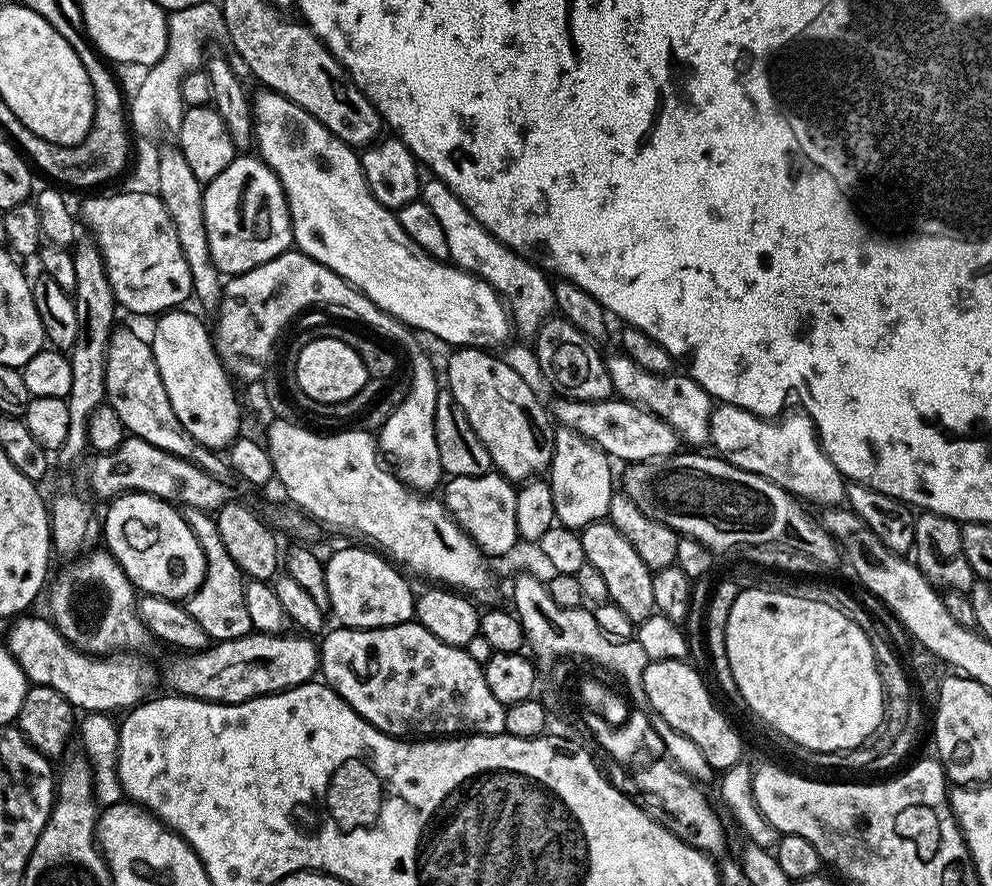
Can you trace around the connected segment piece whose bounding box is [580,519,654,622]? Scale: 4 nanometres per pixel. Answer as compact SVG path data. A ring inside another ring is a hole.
M607 519L597 521L596 524L588 524L580 532L582 550L587 563L593 564L598 573L602 574L606 582L608 600L618 606L620 616L629 616L632 622L645 620L654 612L654 584L652 582L653 569L638 558L638 550L618 534L616 527Z

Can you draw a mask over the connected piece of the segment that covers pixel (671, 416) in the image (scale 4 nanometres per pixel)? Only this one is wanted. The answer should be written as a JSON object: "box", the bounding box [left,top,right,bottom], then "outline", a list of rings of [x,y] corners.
{"box":[604,350,714,446],"outline":[[[616,350],[616,353],[605,359],[604,365],[610,374],[612,391],[621,400],[628,400],[631,404],[637,404],[640,408],[645,408],[647,412],[652,412],[662,422],[666,422],[676,431],[677,437],[684,440],[688,446],[704,446],[709,443],[710,418],[714,401],[698,382],[694,382],[687,374],[669,374],[659,376],[653,372],[642,370],[638,362],[634,362],[623,351]]]}

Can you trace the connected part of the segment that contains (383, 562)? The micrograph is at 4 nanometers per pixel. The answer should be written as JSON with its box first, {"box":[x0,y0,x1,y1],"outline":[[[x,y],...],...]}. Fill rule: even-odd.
{"box":[325,547,416,628],"outline":[[[337,547],[325,563],[331,615],[333,612],[340,619],[337,621],[346,628],[385,628],[409,623],[416,610],[416,596],[404,581],[405,573],[379,551],[368,548]]]}

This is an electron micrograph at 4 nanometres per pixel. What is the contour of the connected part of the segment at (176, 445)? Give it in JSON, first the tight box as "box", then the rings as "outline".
{"box":[106,327,235,485],"outline":[[[117,327],[111,336],[107,348],[106,364],[106,390],[107,405],[118,413],[124,424],[125,431],[140,437],[159,449],[190,461],[206,470],[207,473],[217,477],[224,484],[229,485],[235,481],[235,469],[217,451],[206,447],[179,421],[170,403],[170,396],[158,372],[158,364],[154,360],[151,343],[136,333]]]}

